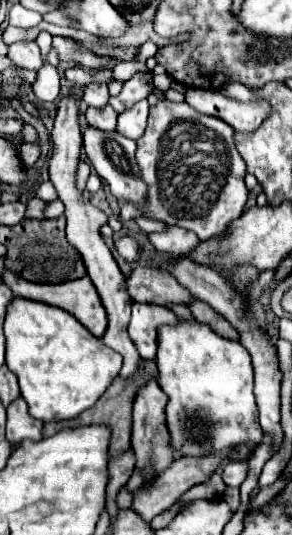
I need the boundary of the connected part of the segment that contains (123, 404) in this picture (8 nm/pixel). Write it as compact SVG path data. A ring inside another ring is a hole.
M140 362L138 372L130 378L130 380L122 380L120 376L114 380L114 384L106 390L106 394L90 408L84 410L78 418L66 420L66 422L52 422L52 424L44 424L42 430L42 438L50 438L54 434L58 434L64 428L78 428L78 426L88 426L88 424L100 424L100 426L108 426L110 428L110 444L108 444L108 456L110 458L118 458L120 454L124 454L130 448L130 432L132 432L132 400L136 396L138 386L142 386L146 382L146 374L144 374L144 362Z

